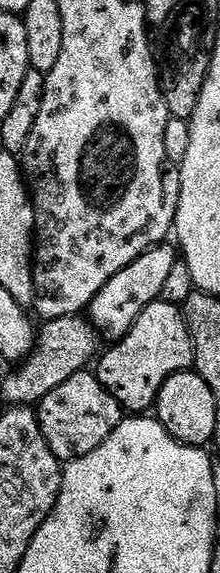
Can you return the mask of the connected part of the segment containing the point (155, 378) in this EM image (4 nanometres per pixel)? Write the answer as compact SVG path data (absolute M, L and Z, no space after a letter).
M157 300L150 303L136 317L128 333L109 346L112 347L109 350L107 347L99 359L98 377L128 412L151 411L162 384L179 370L189 369L194 362L194 334L185 311L174 302Z

